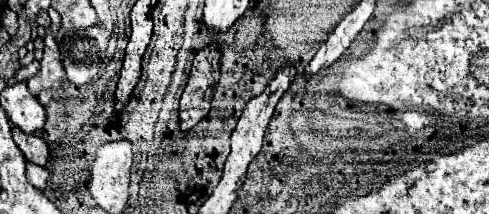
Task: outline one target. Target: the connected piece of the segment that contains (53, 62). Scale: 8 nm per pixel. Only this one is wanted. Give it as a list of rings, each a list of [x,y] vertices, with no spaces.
[[[47,31],[45,53],[41,59],[39,72],[26,81],[27,86],[30,93],[37,97],[45,89],[51,89],[51,91],[61,89],[63,81],[65,81],[65,73],[63,73],[63,65],[61,65],[61,53],[59,53],[53,33]]]

